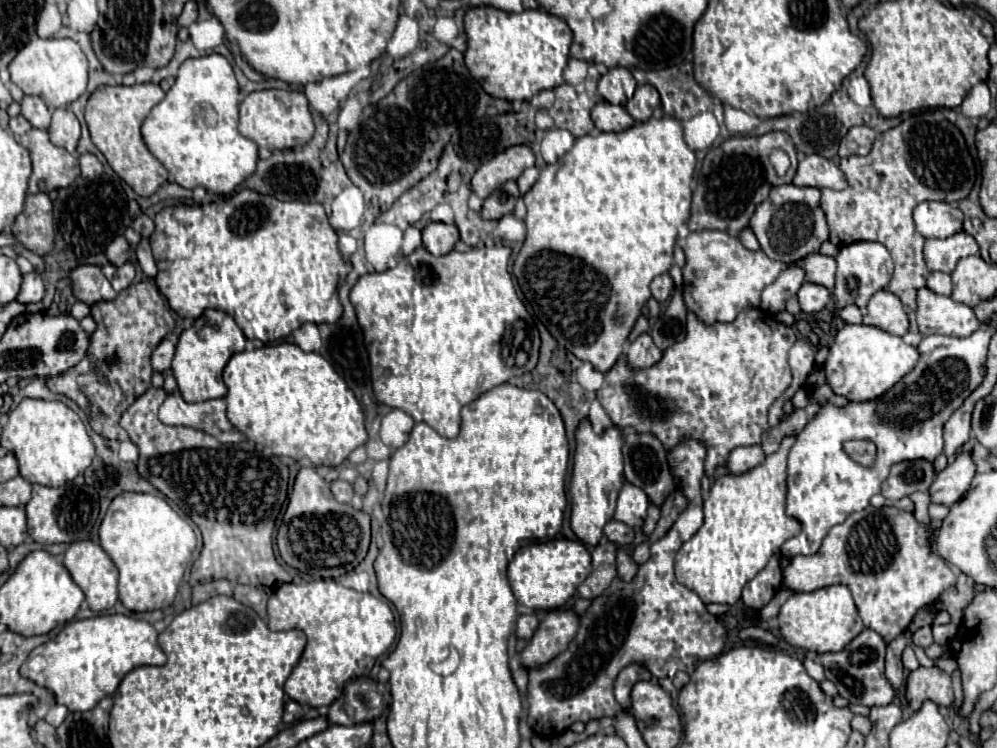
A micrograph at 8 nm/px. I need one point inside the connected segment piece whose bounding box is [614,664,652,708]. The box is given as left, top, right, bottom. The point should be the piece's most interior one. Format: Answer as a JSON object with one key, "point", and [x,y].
{"point":[628,676]}

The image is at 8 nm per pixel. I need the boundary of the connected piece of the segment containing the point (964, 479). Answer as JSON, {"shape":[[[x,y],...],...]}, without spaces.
{"shape":[[[958,454],[952,464],[948,464],[942,472],[936,474],[932,486],[928,488],[930,502],[952,506],[970,490],[972,476],[976,474],[976,466],[970,454]]]}

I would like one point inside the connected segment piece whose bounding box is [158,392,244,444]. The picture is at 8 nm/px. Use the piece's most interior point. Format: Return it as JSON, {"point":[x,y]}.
{"point":[210,416]}

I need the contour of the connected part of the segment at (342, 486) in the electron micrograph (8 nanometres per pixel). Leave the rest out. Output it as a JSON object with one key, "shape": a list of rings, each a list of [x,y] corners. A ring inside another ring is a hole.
{"shape":[[[334,480],[334,482],[330,484],[330,490],[332,490],[332,496],[334,496],[338,502],[344,502],[344,504],[348,504],[348,502],[352,500],[352,496],[354,496],[352,484],[348,484],[348,482],[344,482],[344,480]]]}

